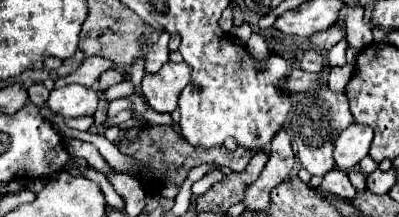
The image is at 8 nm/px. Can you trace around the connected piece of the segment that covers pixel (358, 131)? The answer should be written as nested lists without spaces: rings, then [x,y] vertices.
[[[352,124],[346,128],[334,144],[334,160],[340,170],[354,168],[364,156],[368,156],[368,148],[372,144],[372,128],[366,124]]]

